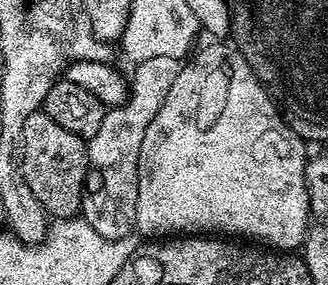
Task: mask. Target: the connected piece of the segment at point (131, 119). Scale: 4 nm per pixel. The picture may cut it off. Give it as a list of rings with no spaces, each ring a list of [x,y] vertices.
[[[159,55],[159,59],[147,59],[136,66],[131,76],[131,94],[123,105],[114,105],[108,110],[99,125],[99,131],[88,138],[89,163],[94,174],[101,176],[101,182],[92,186],[93,209],[97,214],[91,223],[104,237],[128,237],[137,225],[137,200],[140,195],[141,171],[139,153],[143,147],[143,137],[159,107],[167,103],[167,95],[179,76],[182,58]]]

